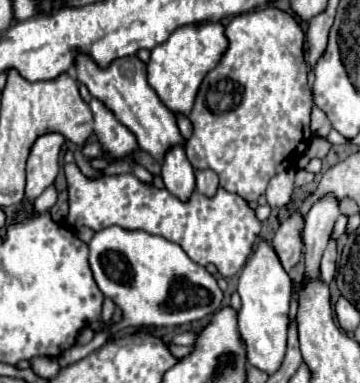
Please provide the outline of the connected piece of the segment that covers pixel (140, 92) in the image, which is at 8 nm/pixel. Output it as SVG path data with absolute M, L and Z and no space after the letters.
M79 57L79 65L75 65L75 71L77 79L87 85L91 95L99 99L117 117L117 121L123 123L137 137L139 147L147 151L155 161L163 161L167 145L175 145L175 141L179 141L179 145L183 143L183 137L175 123L175 115L163 105L153 87L147 83L145 65L137 57L119 59L107 69L99 69L93 61L87 61L87 57Z

